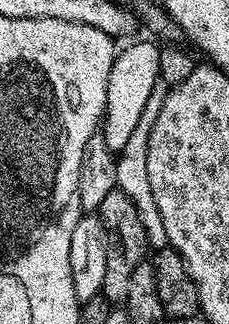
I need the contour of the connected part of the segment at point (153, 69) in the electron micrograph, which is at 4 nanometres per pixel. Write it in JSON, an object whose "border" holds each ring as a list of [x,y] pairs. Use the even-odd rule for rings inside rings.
{"border":[[[153,42],[134,43],[117,52],[114,64],[108,73],[108,97],[106,98],[106,114],[102,117],[100,133],[104,137],[104,145],[115,153],[124,149],[140,122],[140,115],[152,95],[153,86],[159,78],[159,48]],[[151,43],[151,44],[150,44]],[[153,45],[155,47],[153,47]]]}

